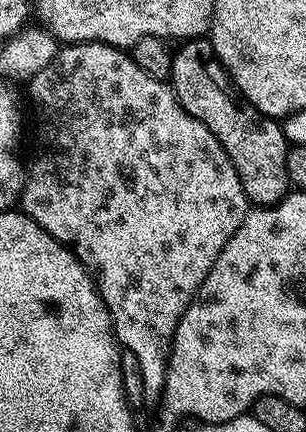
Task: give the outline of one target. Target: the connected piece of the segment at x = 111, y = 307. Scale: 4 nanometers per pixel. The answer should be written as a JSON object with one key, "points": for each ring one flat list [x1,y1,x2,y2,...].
{"points":[[76,42,60,49,54,62,50,62,41,72,37,72,29,80,31,98,39,109,39,151,35,159,29,162,25,170,25,181,21,195,22,213,29,215,49,236,58,242,70,246,79,261,87,267,92,275,97,276,97,289,103,302,111,313,111,325,115,332,115,341,123,350,133,352,137,356,137,364,141,364,143,377,143,397,148,403,158,403,163,397,163,385,167,379,167,361,171,358,171,346,175,342,177,324,181,316,195,299,199,285,209,276,221,248,241,228,249,209,247,193,239,179,235,165,229,160,225,148,193,116,185,112,185,108,175,98,175,92,166,81,149,76,138,66,134,57,126,49,110,46,104,42]]}

